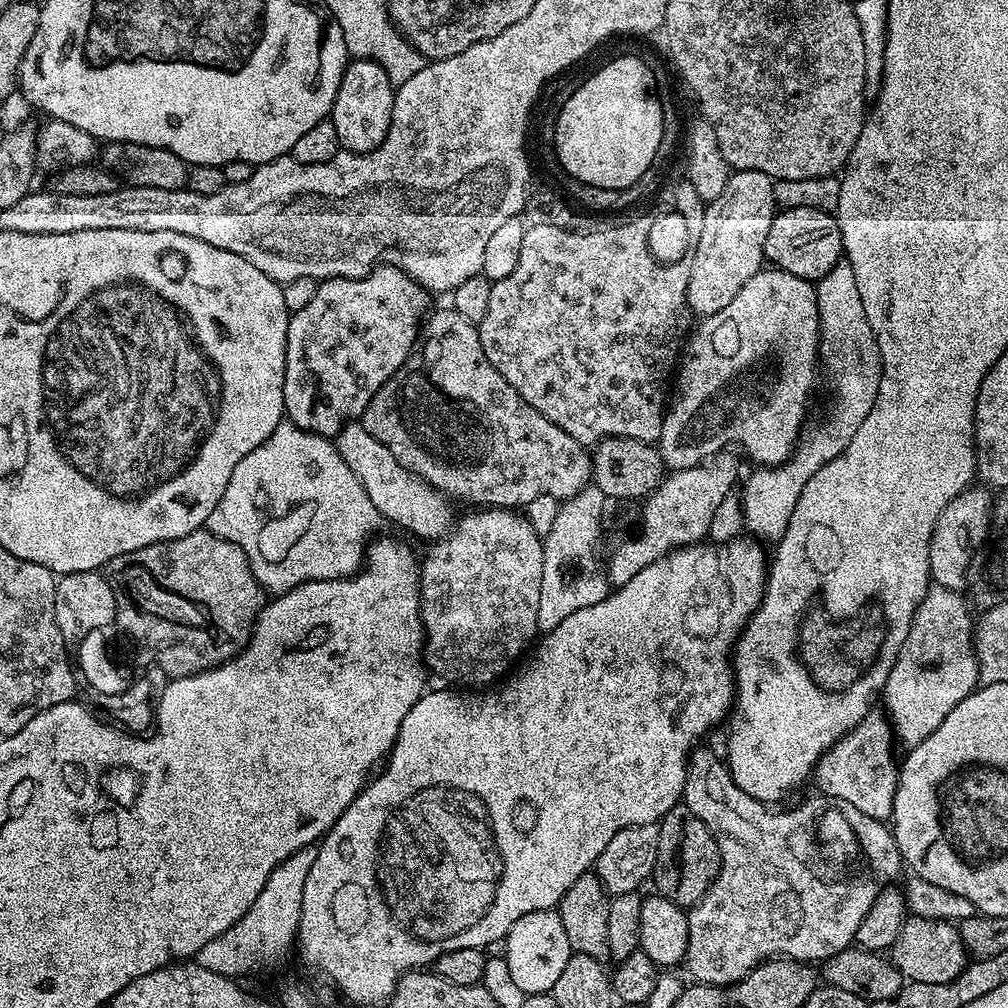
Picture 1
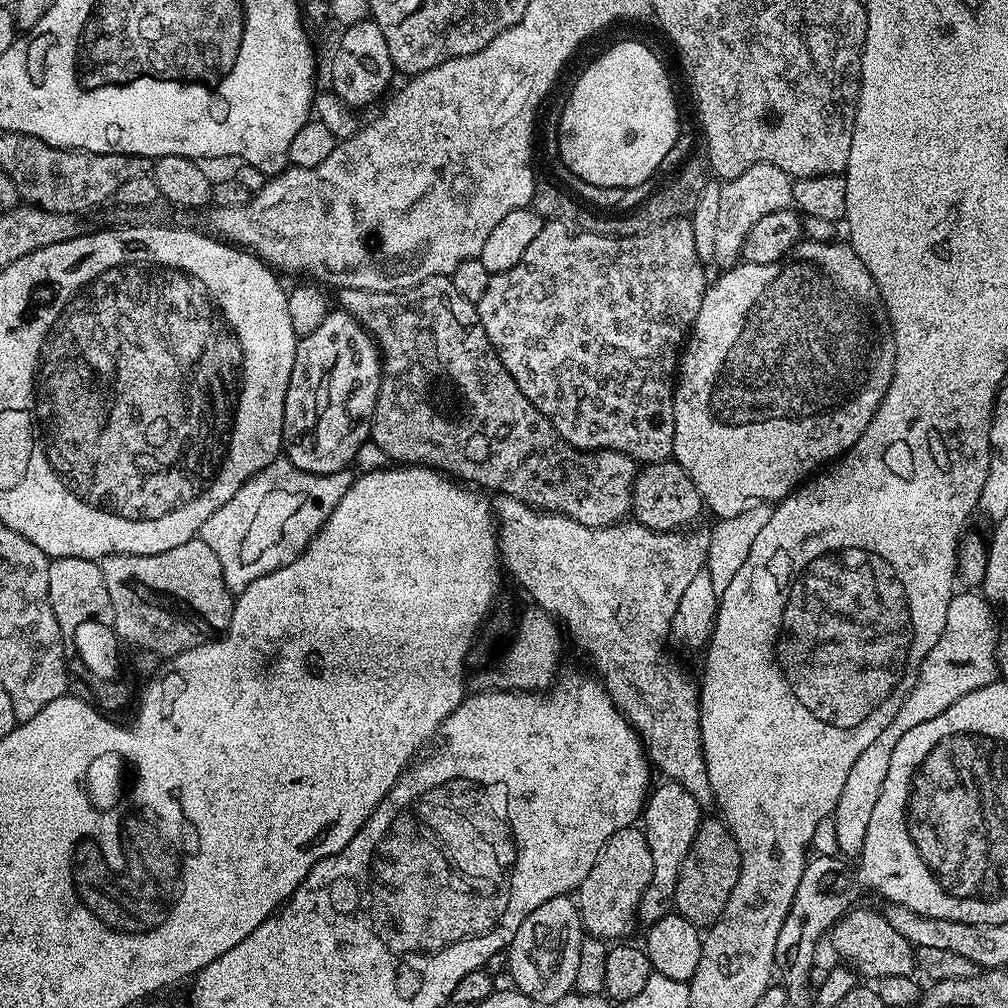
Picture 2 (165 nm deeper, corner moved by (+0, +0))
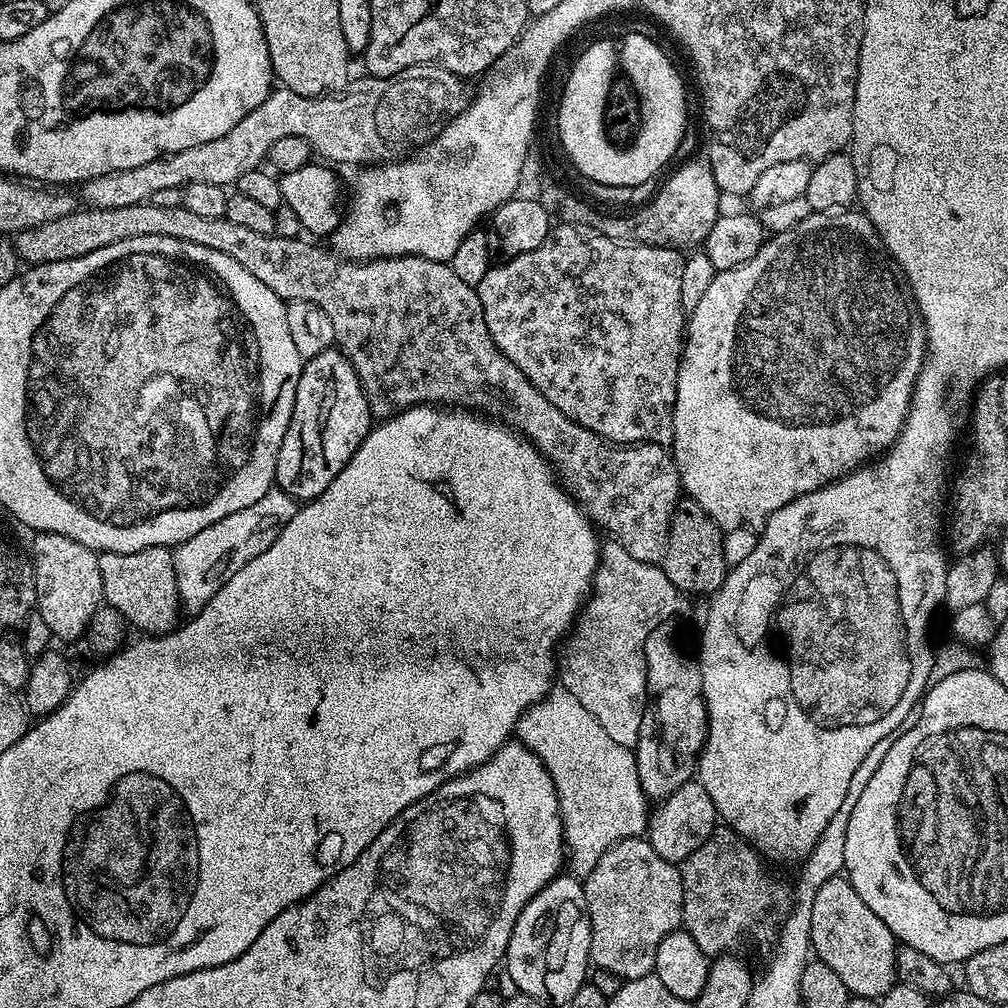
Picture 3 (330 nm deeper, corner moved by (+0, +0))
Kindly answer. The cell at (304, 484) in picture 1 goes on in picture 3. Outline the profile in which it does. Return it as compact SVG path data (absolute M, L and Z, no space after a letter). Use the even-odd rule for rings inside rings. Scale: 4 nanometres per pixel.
M273 490L262 498L258 498L258 502L254 502L254 506L246 506L246 510L238 510L238 514L226 514L226 518L222 518L222 522L214 522L214 526L206 526L206 530L198 530L198 534L194 534L194 538L179 545L175 549L172 561L176 571L181 605L187 611L189 608L189 613L192 614L202 611L210 602L210 598L214 598L214 594L218 594L218 590L222 590L222 586L226 582L230 582L230 578L234 578L234 574L238 574L238 570L242 570L242 566L246 566L246 562L258 558L258 554L262 554L262 550L266 550L276 541L278 534L282 534L286 522L290 522L290 518L294 518L297 507L298 502L293 496Z

